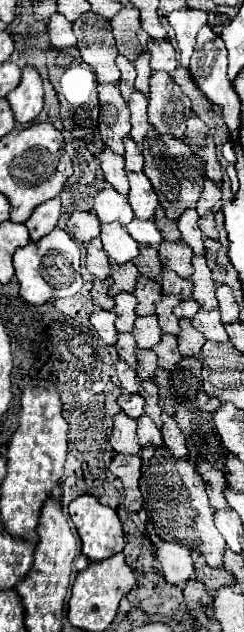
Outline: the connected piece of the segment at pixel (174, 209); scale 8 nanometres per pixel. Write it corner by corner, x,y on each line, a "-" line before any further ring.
153,128
145,136
145,146
143,146
143,156
145,156
145,176
151,180
155,194
159,196
159,204
163,206
167,218
179,220
181,214
189,208
197,206
197,200
203,190
205,182
205,162
195,156
189,146
183,140
159,136

